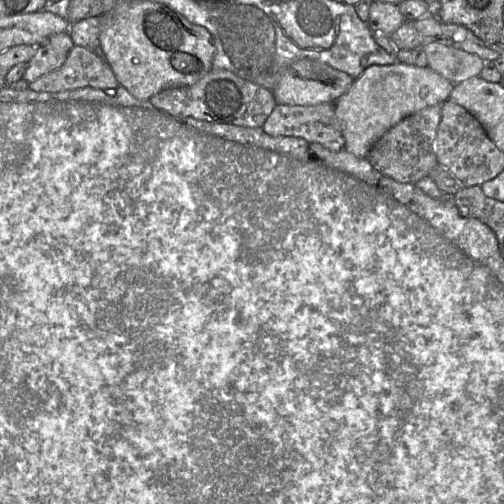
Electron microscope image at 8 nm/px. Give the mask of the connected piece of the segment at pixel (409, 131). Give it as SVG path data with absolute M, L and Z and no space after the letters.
M442 104L422 109L389 129L372 147L367 159L381 174L402 183L415 184L438 166L434 143L442 117Z

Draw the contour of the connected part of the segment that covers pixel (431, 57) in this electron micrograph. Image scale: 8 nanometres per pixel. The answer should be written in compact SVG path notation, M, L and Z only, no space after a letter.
M429 43L423 49L427 56L427 67L454 84L479 77L484 67L485 60L478 55L451 46Z

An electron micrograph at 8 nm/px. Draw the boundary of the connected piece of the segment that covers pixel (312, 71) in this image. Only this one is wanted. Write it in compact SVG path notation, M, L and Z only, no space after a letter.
M305 58L285 68L272 92L278 105L315 106L322 103L335 103L349 90L353 81L354 78L345 72Z

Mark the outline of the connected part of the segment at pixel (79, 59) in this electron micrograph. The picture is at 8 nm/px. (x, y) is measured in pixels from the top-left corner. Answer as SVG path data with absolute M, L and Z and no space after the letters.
M74 46L59 69L29 83L28 88L35 92L56 93L84 87L109 90L118 86L115 74L98 51Z

